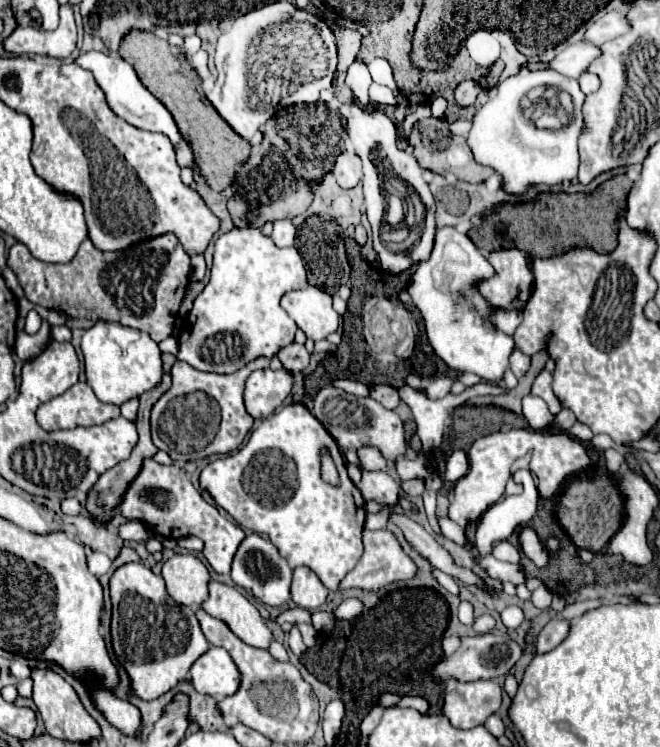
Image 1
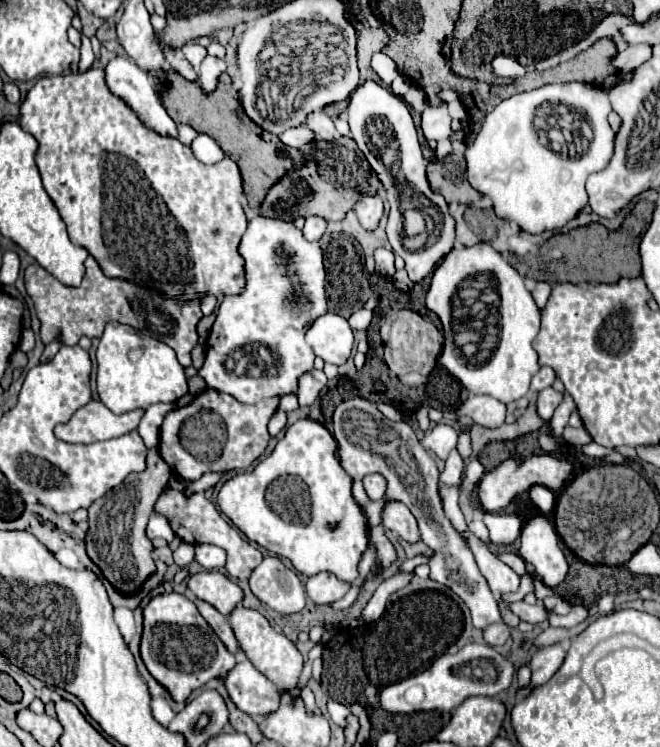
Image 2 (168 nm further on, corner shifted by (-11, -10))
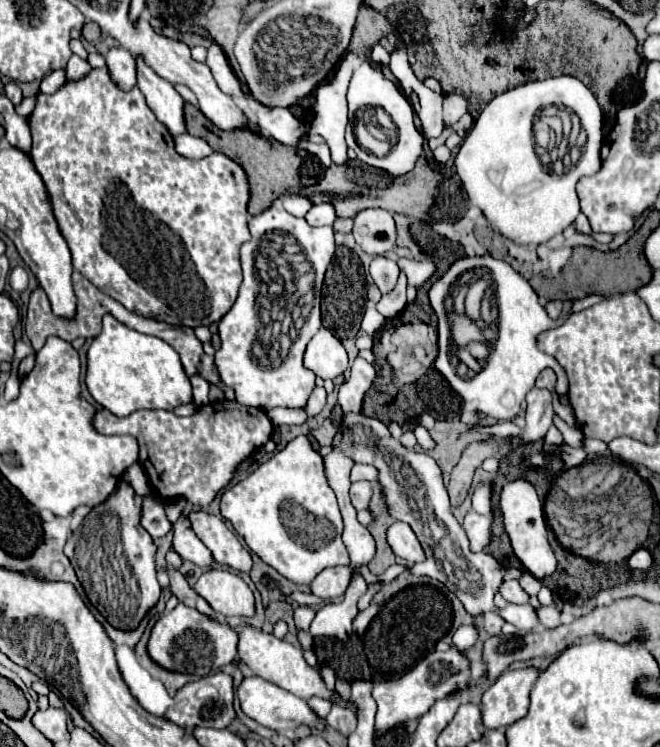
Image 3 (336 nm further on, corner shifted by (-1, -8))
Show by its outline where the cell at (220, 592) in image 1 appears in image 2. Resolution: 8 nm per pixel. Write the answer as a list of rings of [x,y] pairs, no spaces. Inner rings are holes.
[[[237,606],[231,612],[229,622],[231,622],[231,628],[233,628],[237,640],[239,640],[241,652],[255,664],[255,668],[261,674],[265,674],[279,688],[293,690],[297,686],[301,670],[303,670],[303,656],[295,648],[295,644],[289,638],[285,638],[283,634],[275,632],[263,614],[249,610],[249,608],[243,608],[243,606]]]

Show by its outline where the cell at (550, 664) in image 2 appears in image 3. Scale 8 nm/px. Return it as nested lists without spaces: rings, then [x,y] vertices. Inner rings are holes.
[[[537,666],[503,672],[483,694],[481,714],[485,728],[505,728],[523,718],[529,708],[529,694],[539,676]]]

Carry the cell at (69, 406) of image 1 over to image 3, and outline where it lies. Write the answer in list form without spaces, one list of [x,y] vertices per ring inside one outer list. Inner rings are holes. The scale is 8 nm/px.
[[[235,400],[199,406],[195,414],[181,418],[169,410],[137,410],[129,416],[113,416],[97,410],[91,418],[99,434],[131,434],[139,442],[139,462],[147,472],[149,484],[163,500],[187,498],[191,506],[207,506],[225,488],[237,466],[261,448],[273,432],[273,424],[259,408],[239,406]]]

